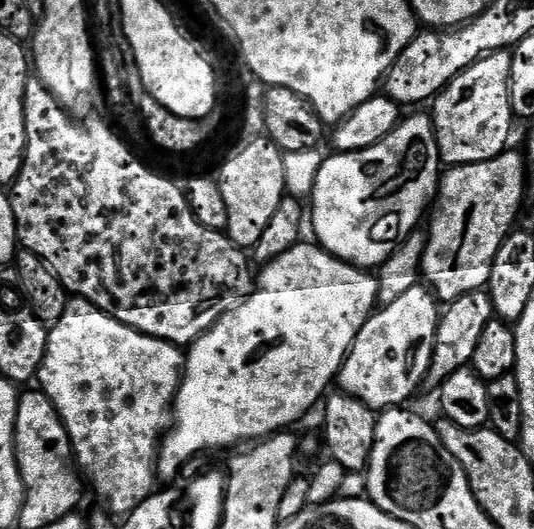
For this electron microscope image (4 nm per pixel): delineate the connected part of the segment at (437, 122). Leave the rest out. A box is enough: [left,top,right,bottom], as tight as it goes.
[431,50,513,165]

